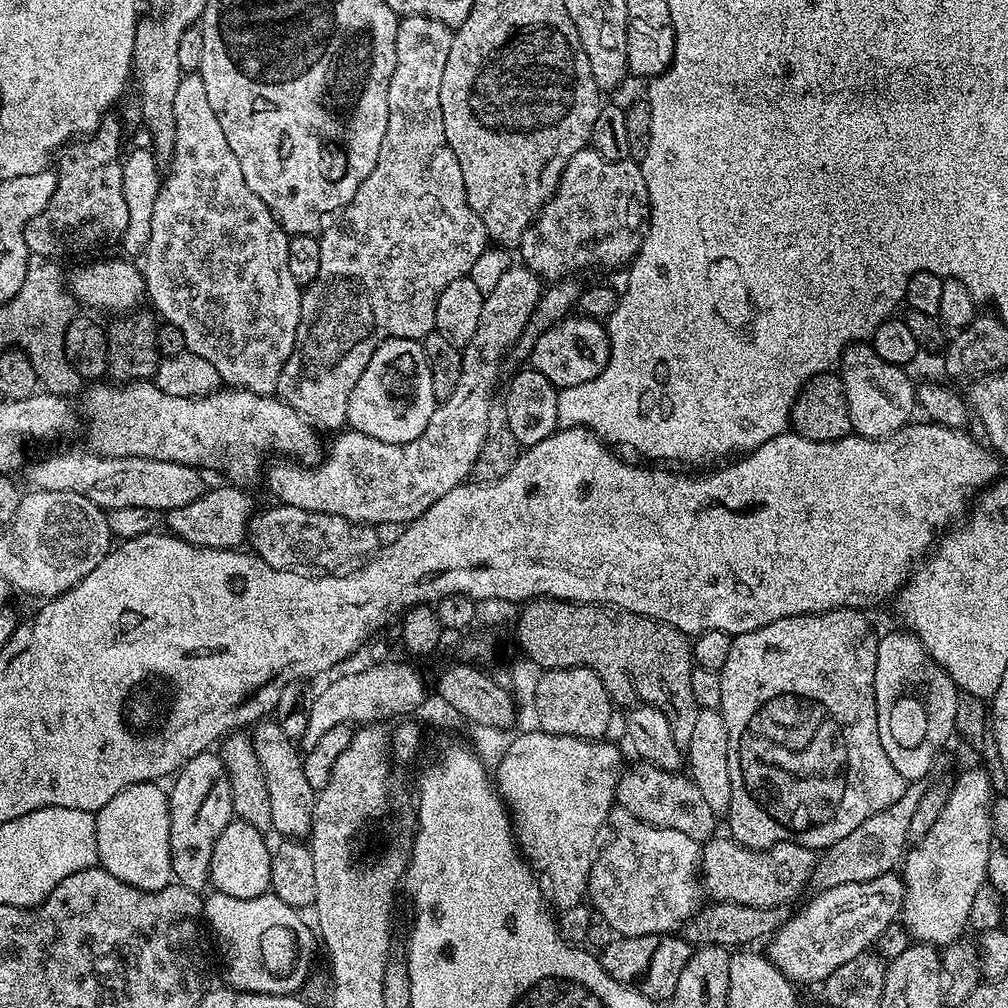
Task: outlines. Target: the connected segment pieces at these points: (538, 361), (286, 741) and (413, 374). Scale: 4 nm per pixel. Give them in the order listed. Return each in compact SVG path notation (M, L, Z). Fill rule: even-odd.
M569 314L536 337L536 343L530 349L530 364L546 374L546 378L550 378L552 385L559 390L598 378L606 366L611 349L608 328L601 321L591 320L583 314Z
M265 718L259 721L251 732L250 743L257 756L258 766L265 776L267 793L270 794L272 828L280 831L279 835L284 838L307 837L312 830L312 811L318 792L306 780L301 749L275 719Z
M406 338L383 340L370 362L366 362L366 370L362 370L362 378L358 378L350 394L347 427L378 438L378 442L414 442L414 438L426 430L426 422L430 422L437 403L423 343Z

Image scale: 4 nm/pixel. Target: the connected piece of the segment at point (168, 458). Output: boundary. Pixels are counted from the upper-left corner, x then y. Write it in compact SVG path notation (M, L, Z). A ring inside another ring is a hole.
M129 380L127 382L92 382L83 389L84 394L84 414L82 416L88 419L88 444L87 447L93 452L98 452L102 456L137 456L138 458L150 458L151 460L161 460L162 462L174 462L175 464L189 464L192 468L207 470L207 468L221 468L227 478L233 485L249 486L256 479L261 479L262 464L260 468L260 459L267 452L280 452L281 457L291 458L293 461L299 462L305 466L311 465L313 462L319 461L322 456L322 448L320 452L320 436L321 433L313 428L305 416L298 415L297 412L289 406L285 400L280 399L279 395L269 394L263 396L257 392L251 392L245 388L236 388L233 386L220 386L216 391L209 393L207 396L179 397L175 394L166 394L165 390L160 390L156 383L152 380Z

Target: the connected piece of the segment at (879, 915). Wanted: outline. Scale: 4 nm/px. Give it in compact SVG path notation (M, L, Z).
M895 871L866 882L824 888L801 912L793 911L788 921L772 933L767 941L768 961L797 985L819 985L838 966L867 953L876 939L897 923L903 907L904 881Z

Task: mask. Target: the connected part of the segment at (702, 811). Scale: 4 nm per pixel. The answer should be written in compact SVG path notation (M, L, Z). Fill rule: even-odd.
M636 762L633 768L625 767L621 771L620 781L616 784L615 803L650 826L678 830L697 842L713 839L717 831L718 814L710 810L706 798L702 798L702 793L698 791L698 786L694 786L691 778L680 772L667 772L653 764Z

